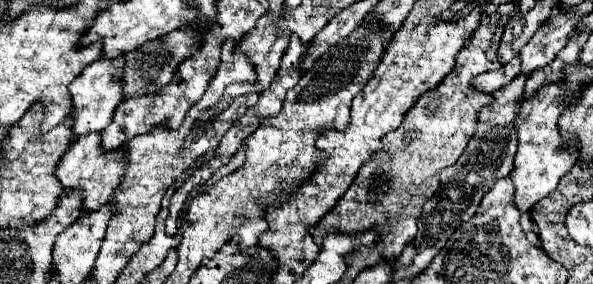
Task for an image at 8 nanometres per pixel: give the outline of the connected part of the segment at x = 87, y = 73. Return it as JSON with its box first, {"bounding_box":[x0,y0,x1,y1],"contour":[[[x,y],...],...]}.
{"bounding_box":[70,56,126,138],"contour":[[[118,56],[118,58],[102,58],[92,62],[90,66],[86,66],[82,70],[82,74],[74,80],[74,84],[70,84],[70,94],[74,100],[74,138],[88,134],[88,132],[100,132],[102,128],[106,128],[106,124],[110,124],[116,106],[124,100],[122,96],[122,74],[124,74],[124,66],[126,66],[126,56]]]}

